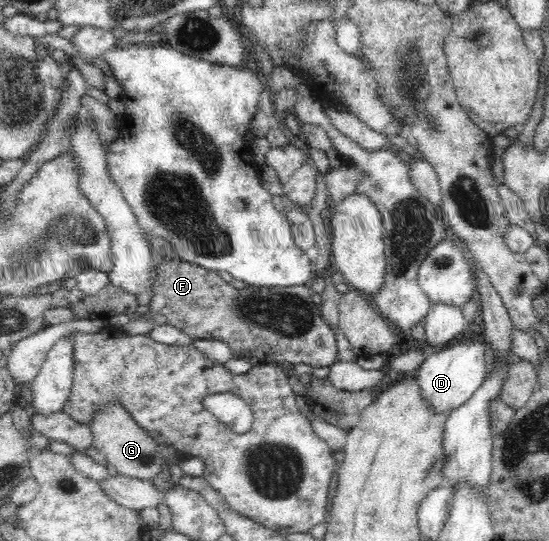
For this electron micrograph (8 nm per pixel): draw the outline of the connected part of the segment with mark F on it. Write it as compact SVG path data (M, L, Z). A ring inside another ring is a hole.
M159 259L156 264L156 278L149 301L151 314L163 314L167 323L188 334L192 340L221 340L226 342L235 357L255 356L263 363L282 363L286 367L309 364L313 368L330 367L337 360L337 342L332 328L324 321L320 307L311 299L309 285L269 286L243 290L227 284L221 274L187 261Z

